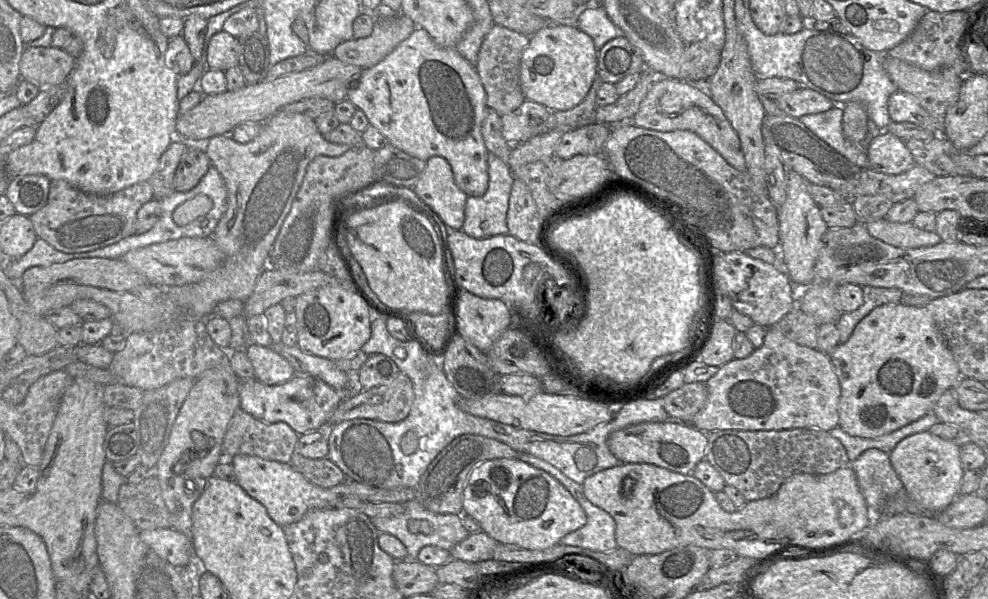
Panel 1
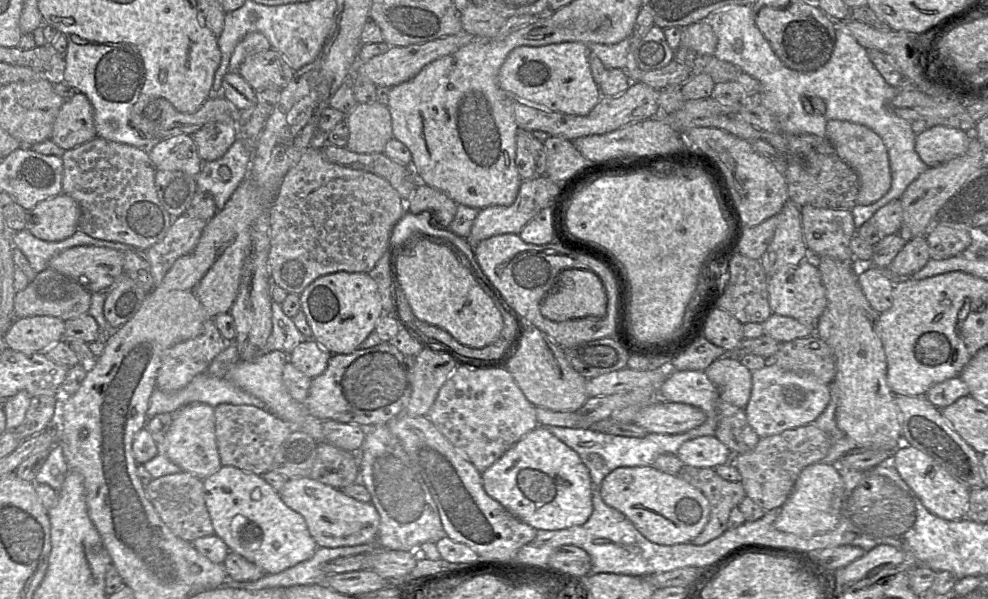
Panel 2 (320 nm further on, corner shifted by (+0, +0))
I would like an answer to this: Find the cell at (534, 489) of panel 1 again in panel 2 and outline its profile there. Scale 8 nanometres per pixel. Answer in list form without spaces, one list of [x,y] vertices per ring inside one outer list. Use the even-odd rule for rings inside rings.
[[[537,426],[481,473],[485,492],[511,514],[537,530],[560,530],[584,524],[593,512],[592,481],[579,455],[555,437],[547,427]]]

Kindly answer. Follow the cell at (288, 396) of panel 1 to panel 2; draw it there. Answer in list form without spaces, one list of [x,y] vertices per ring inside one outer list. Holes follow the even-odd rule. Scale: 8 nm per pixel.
[[[389,342],[350,354],[331,355],[327,368],[312,379],[304,406],[314,417],[325,421],[368,426],[387,424],[402,412],[412,393],[415,356],[401,353]]]

